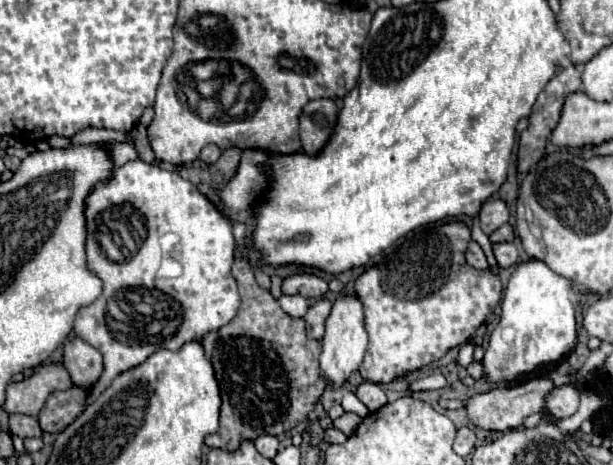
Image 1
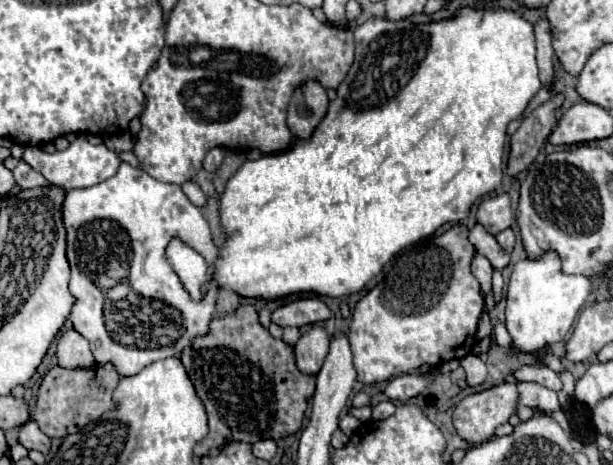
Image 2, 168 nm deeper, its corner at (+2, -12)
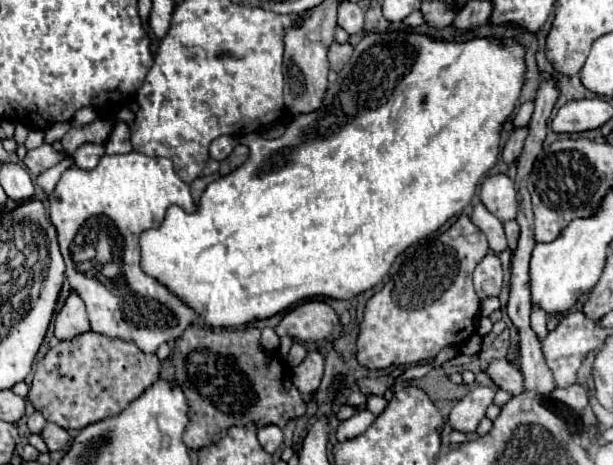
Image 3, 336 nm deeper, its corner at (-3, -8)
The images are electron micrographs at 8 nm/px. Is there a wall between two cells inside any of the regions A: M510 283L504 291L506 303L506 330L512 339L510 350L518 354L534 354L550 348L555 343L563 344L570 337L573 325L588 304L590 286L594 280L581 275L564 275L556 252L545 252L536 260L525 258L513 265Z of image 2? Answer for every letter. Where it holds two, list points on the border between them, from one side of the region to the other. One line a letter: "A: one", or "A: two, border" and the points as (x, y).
A: one

